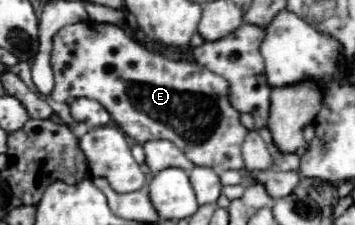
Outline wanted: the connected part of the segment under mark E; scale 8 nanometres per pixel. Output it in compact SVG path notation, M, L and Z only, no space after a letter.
M91 21L67 25L55 33L51 67L55 73L55 89L51 93L53 99L95 99L109 111L111 119L123 129L123 133L141 145L151 139L167 139L175 143L193 165L211 169L243 169L241 145L247 129L241 125L241 113L229 103L229 83L207 67L151 53L127 37L121 27L109 23L97 23L95 27Z

